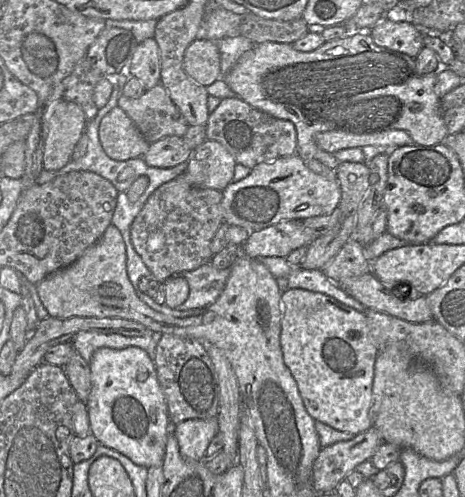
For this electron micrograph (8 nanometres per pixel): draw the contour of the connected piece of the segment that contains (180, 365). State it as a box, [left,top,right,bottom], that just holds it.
[154,335,220,425]

